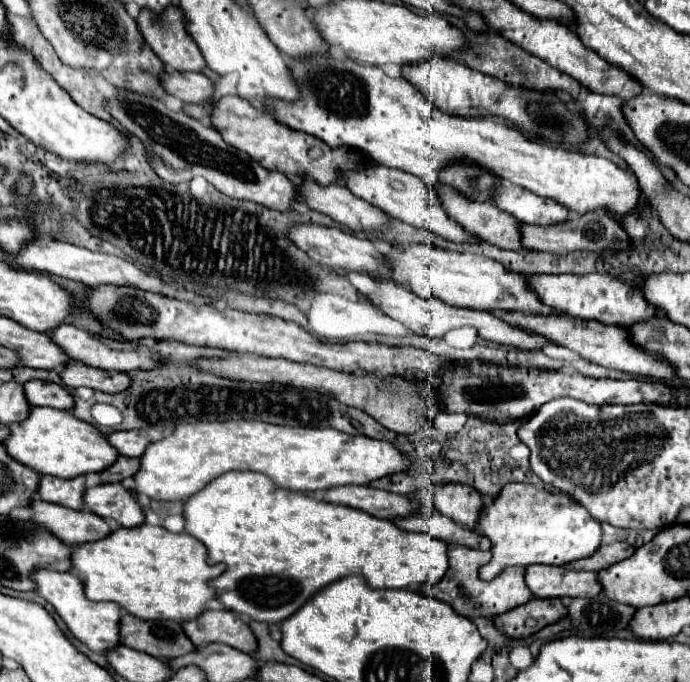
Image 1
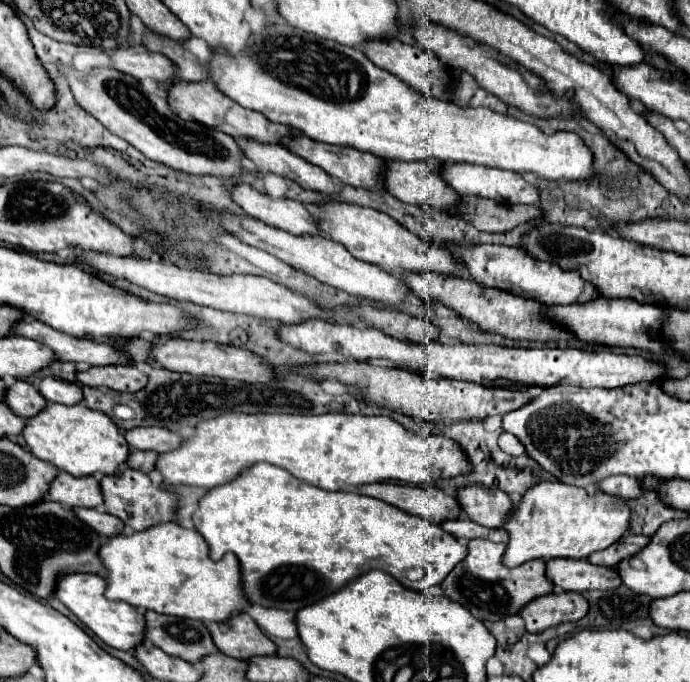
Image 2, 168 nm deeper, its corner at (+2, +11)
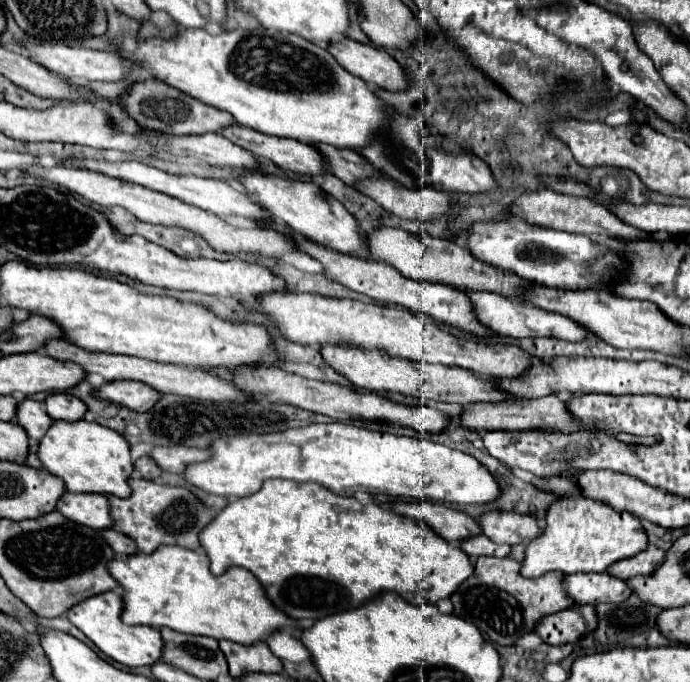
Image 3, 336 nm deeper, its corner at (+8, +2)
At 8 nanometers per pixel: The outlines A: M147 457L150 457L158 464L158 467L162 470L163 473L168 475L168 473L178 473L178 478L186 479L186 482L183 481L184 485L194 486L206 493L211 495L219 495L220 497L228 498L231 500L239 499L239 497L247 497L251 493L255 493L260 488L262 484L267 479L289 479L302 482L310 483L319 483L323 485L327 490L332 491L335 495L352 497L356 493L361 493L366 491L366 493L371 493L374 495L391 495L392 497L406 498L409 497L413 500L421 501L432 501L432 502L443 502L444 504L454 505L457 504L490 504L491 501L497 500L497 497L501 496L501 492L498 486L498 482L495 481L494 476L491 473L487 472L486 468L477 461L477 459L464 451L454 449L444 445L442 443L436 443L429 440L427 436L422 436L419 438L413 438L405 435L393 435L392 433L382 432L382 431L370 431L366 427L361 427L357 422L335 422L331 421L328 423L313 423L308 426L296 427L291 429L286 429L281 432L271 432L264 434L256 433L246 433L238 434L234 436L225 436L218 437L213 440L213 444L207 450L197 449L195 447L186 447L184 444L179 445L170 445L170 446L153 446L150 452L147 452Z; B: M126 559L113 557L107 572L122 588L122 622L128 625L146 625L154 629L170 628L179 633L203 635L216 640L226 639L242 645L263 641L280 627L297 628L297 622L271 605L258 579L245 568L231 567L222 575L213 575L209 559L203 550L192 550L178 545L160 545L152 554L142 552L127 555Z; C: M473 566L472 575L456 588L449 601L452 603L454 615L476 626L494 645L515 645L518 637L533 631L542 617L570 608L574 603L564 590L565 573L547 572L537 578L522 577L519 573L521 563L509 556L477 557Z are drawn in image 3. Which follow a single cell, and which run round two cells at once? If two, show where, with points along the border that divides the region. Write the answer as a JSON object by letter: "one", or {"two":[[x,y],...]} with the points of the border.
{"A":{"two":[[208,449],[209,456],[205,460],[188,464],[183,470],[181,477]]},"B":"one","C":"one"}

